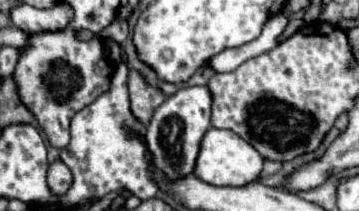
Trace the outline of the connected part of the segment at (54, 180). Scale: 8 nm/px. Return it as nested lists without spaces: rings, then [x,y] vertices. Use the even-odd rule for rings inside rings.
[[[55,161],[55,163],[49,165],[47,183],[49,183],[49,187],[51,187],[51,191],[55,195],[63,195],[69,189],[71,181],[73,181],[71,171],[69,171],[69,167],[63,161]]]

